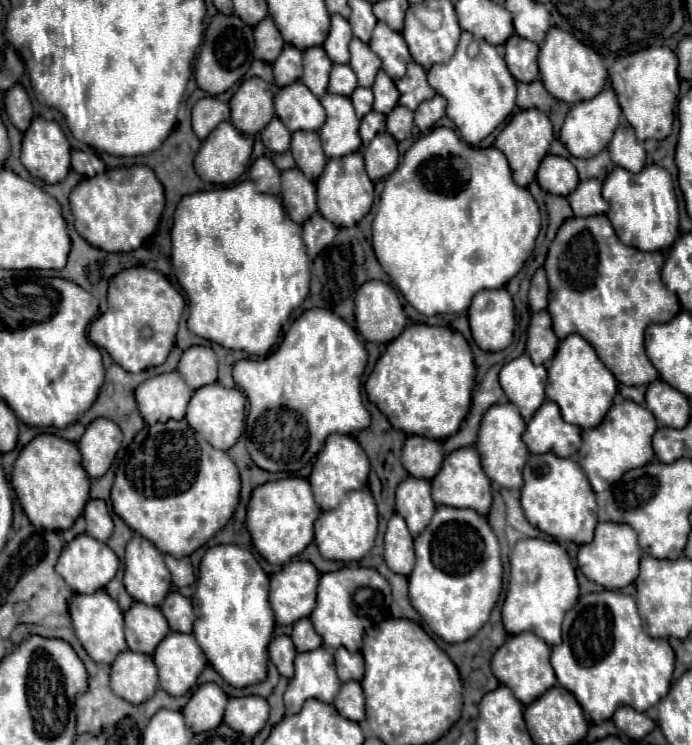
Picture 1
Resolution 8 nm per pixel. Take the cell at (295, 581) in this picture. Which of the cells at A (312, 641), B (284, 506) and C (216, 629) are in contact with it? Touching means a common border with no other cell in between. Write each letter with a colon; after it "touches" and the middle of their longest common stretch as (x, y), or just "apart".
A: touches (299, 619)
B: touches (290, 560)
C: touches (269, 601)

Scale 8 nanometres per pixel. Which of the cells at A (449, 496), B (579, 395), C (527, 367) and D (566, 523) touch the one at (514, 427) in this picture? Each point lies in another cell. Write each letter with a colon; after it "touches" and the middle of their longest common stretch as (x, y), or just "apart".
A: touches (481, 466)
B: apart
C: touches (518, 409)
D: touches (522, 472)

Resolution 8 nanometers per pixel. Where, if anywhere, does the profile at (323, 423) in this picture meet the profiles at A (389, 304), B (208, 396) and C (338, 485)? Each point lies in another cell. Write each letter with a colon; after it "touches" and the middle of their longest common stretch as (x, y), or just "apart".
A: touches (359, 334)
B: touches (247, 406)
C: touches (328, 439)

